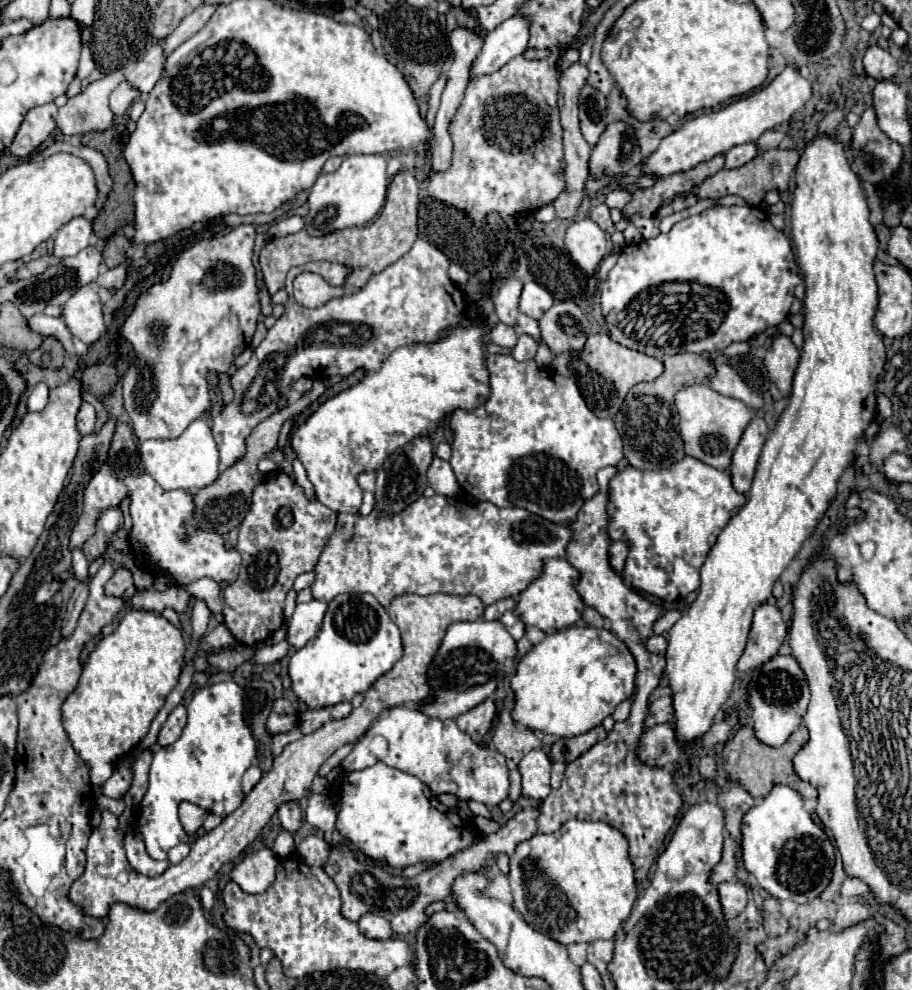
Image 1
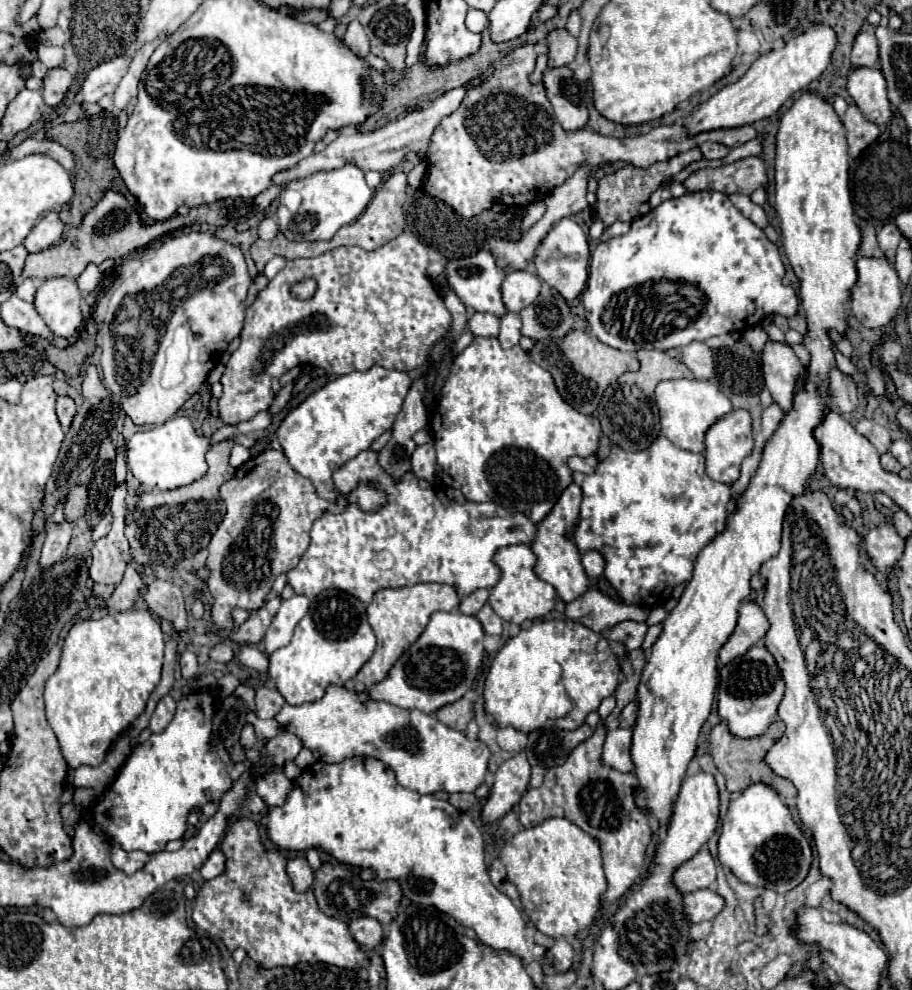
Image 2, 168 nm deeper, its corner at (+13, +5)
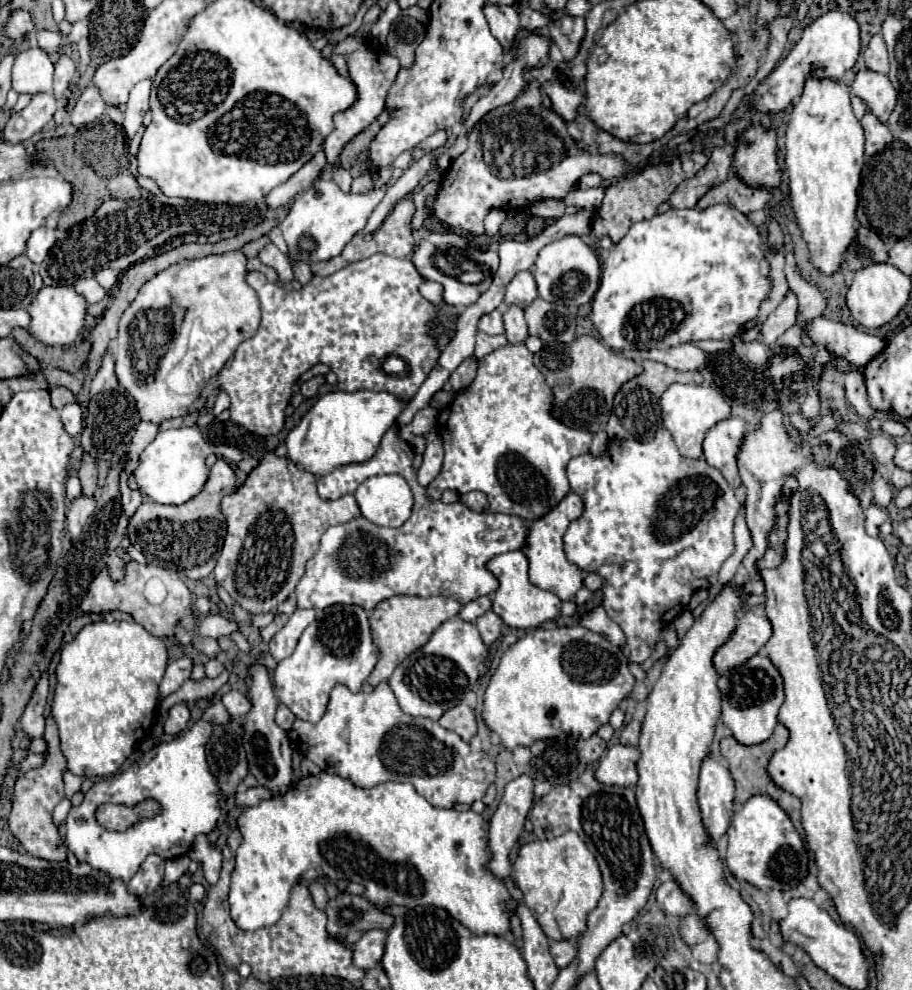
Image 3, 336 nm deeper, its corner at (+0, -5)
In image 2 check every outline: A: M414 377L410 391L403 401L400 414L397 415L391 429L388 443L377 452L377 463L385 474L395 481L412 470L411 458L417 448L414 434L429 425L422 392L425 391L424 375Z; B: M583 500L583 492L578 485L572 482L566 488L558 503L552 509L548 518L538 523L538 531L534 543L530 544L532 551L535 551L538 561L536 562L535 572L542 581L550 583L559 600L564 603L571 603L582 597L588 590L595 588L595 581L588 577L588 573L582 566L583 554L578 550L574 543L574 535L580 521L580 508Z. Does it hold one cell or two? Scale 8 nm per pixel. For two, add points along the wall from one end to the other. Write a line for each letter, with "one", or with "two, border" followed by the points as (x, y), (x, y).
A: one
B: one

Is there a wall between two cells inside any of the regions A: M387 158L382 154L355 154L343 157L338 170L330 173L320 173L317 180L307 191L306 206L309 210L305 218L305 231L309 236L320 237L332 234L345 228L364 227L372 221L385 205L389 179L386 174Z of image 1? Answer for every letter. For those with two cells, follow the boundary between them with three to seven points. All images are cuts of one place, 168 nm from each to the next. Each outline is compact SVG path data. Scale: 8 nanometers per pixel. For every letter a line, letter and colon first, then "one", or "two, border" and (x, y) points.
A: one

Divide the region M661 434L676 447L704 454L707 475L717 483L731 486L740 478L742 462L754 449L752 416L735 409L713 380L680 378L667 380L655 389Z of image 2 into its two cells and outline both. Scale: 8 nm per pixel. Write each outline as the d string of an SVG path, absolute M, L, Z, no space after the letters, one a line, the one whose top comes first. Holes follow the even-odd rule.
M693 378L667 380L657 385L655 396L659 409L661 434L672 441L676 447L692 453L704 454L708 429L734 410L728 396L720 391L713 380L697 381Z
M735 409L724 415L708 429L705 439L705 464L707 475L717 483L731 486L740 478L742 462L754 449L752 416L744 409Z

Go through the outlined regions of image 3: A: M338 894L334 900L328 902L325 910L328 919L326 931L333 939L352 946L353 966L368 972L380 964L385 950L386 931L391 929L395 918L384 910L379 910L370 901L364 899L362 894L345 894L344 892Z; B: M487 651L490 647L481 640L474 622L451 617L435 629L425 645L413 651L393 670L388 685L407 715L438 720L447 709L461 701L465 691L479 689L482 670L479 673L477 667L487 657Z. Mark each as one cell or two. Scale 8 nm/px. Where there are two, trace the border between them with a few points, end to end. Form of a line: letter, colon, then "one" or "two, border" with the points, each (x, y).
A: two, border (385, 931), (381, 928), (370, 928), (352, 946)
B: one

